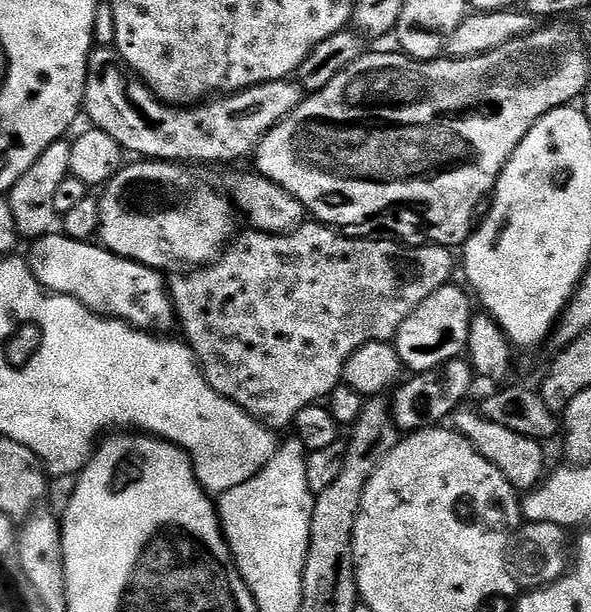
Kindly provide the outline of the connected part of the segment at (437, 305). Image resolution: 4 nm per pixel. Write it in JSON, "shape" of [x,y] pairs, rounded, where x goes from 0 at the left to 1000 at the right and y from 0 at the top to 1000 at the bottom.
{"shape":[[[761,461],[736,474],[736,480],[729,480],[729,487],[723,487],[723,493],[716,493],[716,500],[709,500],[709,507],[702,507],[702,513],[695,513],[682,533],[675,533],[668,567],[680,596],[694,609],[728,608],[733,601],[745,601],[760,588],[775,587],[792,570],[804,503],[794,498],[795,479],[785,469],[772,471],[770,466]]]}

